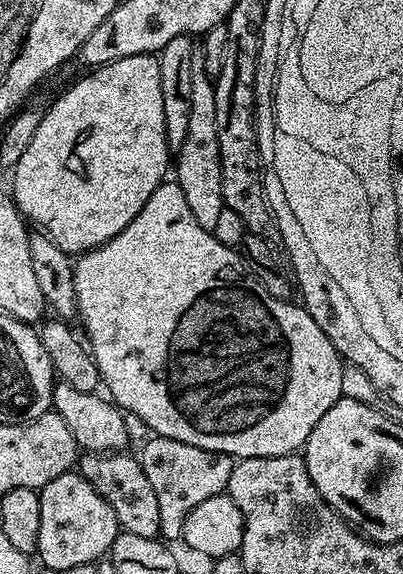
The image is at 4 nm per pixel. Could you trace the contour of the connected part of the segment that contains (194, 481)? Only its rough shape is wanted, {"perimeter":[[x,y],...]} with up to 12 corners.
{"perimeter":[[152,436],[138,451],[160,538],[227,491],[234,460]]}

